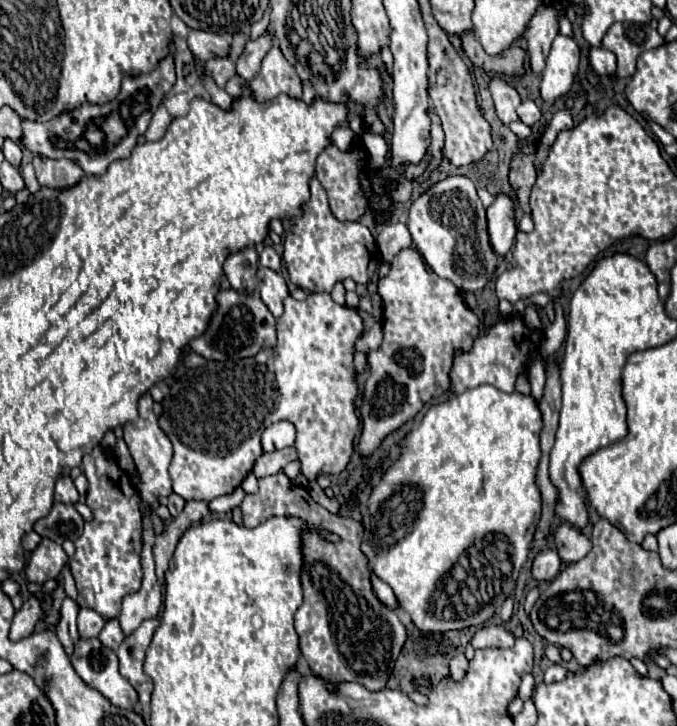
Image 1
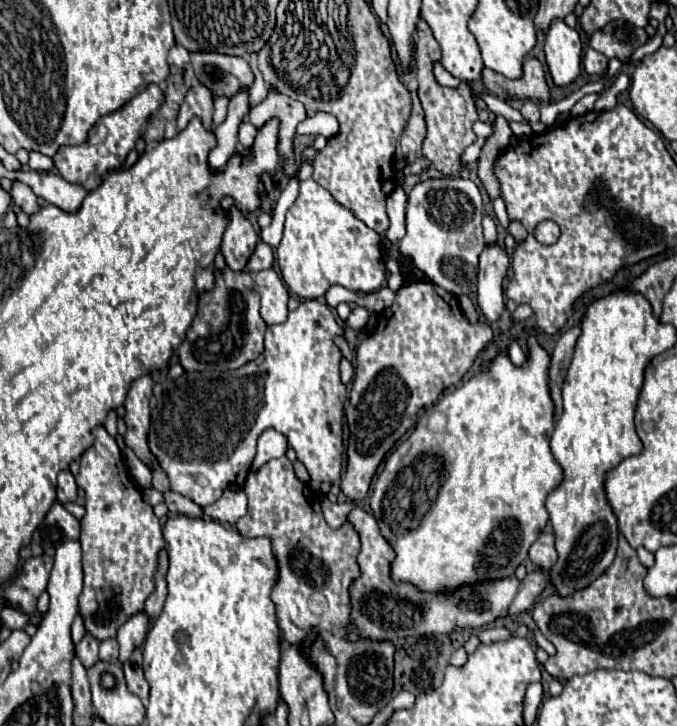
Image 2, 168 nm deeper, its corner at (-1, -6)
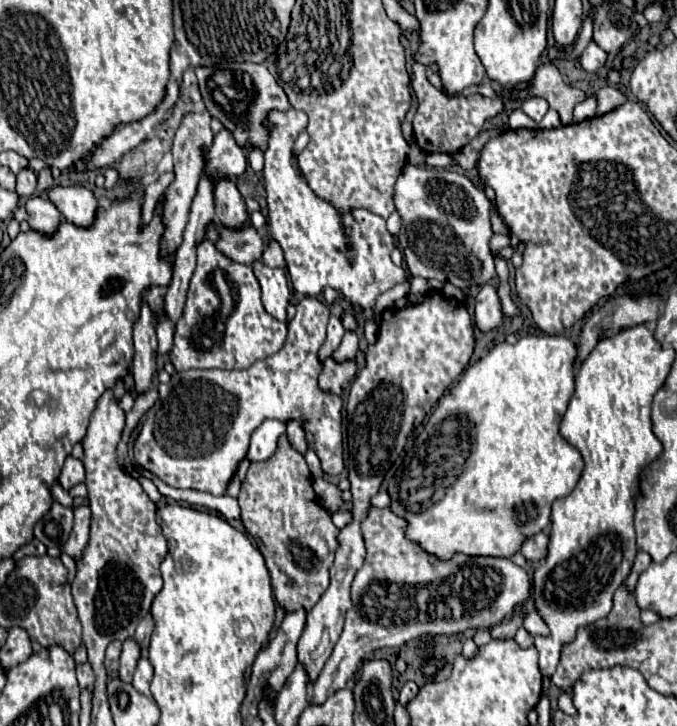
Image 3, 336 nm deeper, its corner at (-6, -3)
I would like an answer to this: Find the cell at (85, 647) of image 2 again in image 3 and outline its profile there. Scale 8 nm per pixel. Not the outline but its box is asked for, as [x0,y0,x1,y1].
[76,663,94,691]

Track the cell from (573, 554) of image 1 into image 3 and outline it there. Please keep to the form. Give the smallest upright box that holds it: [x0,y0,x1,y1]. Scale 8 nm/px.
[520,533,548,559]

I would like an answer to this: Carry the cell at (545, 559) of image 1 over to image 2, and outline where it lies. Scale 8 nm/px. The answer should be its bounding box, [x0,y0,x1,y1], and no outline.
[347,508,551,640]

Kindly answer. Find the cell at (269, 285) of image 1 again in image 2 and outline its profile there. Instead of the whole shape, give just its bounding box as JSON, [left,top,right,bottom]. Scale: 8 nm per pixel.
[251,270,289,324]

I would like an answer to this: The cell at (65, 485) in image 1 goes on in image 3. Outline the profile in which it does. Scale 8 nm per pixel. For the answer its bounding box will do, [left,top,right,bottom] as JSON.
[58,455,84,491]

